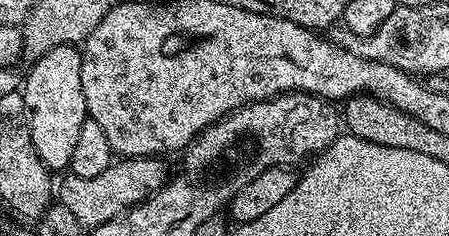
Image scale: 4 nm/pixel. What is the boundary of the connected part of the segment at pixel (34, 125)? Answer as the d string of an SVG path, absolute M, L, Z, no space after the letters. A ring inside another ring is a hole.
M58 45L45 55L34 58L31 70L21 85L27 108L27 126L39 161L48 171L66 170L73 159L73 150L81 136L81 123L89 120L85 91L81 91L82 52L73 45Z

